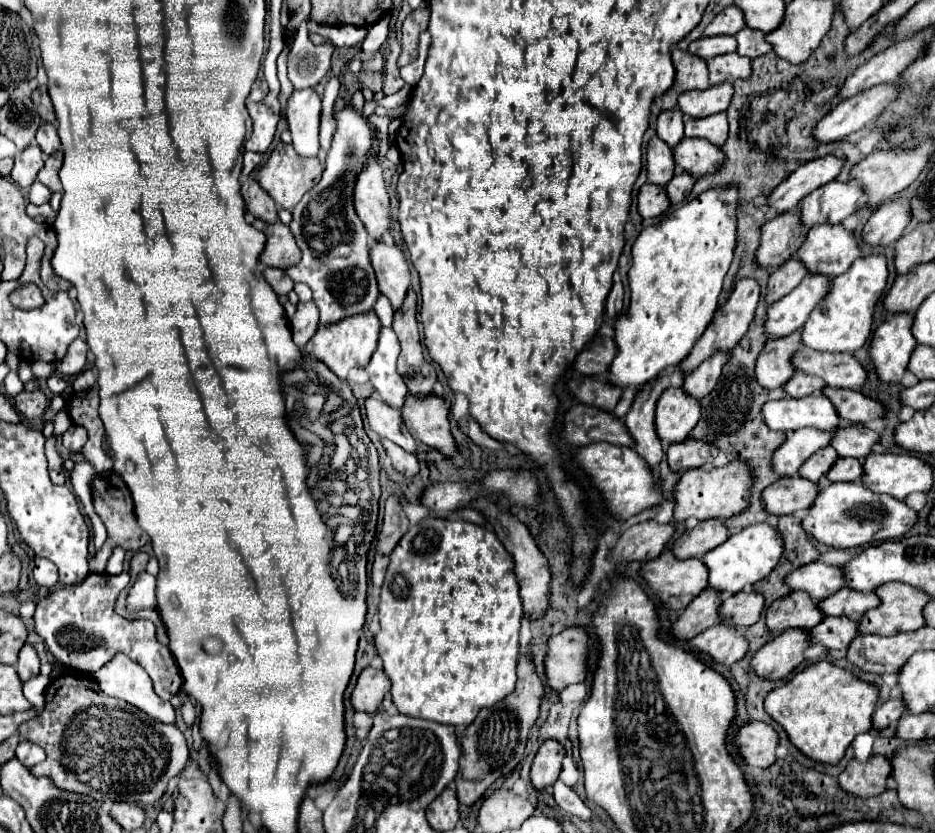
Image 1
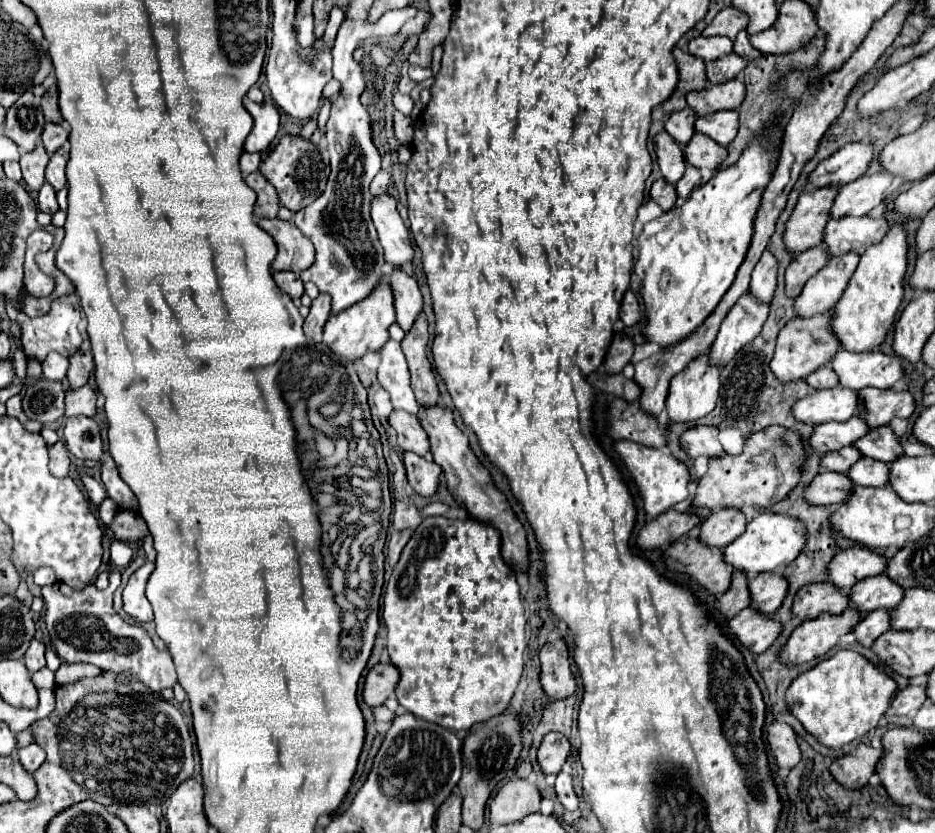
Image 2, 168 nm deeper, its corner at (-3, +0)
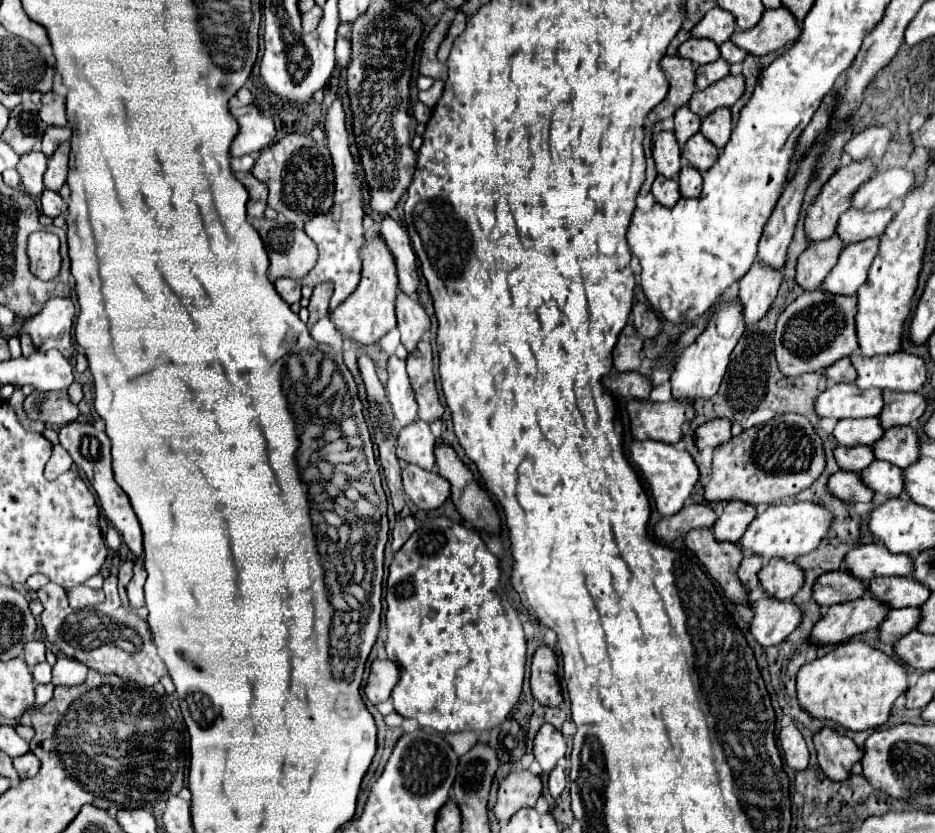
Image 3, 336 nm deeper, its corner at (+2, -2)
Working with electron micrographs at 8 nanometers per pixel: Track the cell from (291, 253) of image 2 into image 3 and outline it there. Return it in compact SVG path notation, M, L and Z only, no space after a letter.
M253 219L251 223L261 235L271 265L269 279L275 281L279 277L301 279L307 271L313 269L317 261L317 247L307 237L305 231L299 231L291 225L281 227L277 221L269 219Z

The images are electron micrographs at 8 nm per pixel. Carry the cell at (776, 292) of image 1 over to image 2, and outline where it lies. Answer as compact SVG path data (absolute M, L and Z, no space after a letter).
M812 247L796 255L796 259L786 269L786 295L798 297L806 281L814 277L828 263L828 259L830 259L830 253L824 247Z

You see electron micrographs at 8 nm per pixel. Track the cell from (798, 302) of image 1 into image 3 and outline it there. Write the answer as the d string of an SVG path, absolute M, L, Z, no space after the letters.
M865 239L861 243L845 245L837 265L821 283L821 291L833 295L855 295L859 285L865 283L873 257L877 255L879 239Z

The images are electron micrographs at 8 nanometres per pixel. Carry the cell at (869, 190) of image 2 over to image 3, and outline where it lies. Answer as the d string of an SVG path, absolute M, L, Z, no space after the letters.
M889 169L873 175L869 183L863 183L855 195L851 207L873 211L873 209L885 209L891 199L907 195L907 191L913 185L913 173L905 169Z

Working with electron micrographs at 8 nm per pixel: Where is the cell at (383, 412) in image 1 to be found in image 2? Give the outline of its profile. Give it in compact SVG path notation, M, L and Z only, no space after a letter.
M394 411L390 415L390 425L396 429L398 447L402 451L412 451L416 455L426 455L430 451L428 435L416 415L410 415L406 411Z

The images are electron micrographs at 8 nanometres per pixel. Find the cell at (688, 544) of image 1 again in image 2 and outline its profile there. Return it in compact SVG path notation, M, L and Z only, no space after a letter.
M740 509L714 511L700 529L700 539L712 547L726 547L746 531L746 517Z

